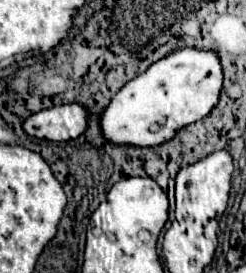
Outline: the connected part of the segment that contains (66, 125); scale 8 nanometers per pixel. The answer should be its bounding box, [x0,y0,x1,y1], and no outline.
[23,105,87,141]

